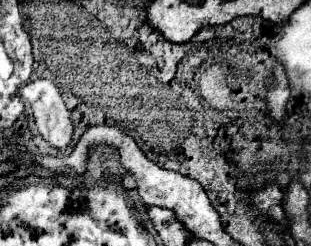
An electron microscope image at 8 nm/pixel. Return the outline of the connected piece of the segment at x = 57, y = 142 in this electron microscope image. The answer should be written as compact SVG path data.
M36 79L20 89L20 97L32 107L40 135L52 147L66 149L72 137L72 121L58 87L50 79Z

